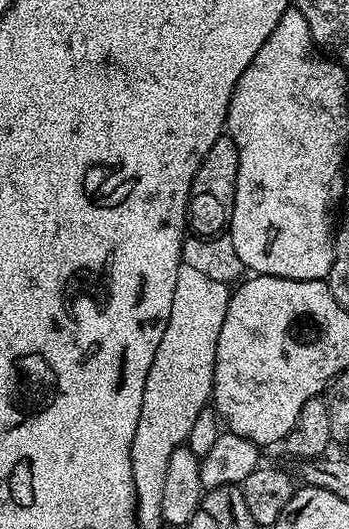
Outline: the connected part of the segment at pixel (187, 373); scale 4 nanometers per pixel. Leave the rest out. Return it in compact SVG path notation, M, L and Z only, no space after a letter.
M181 264L176 275L176 295L172 299L172 315L168 327L164 327L164 339L156 347L148 379L144 383L144 403L140 407L140 423L136 423L136 439L132 439L132 477L136 499L142 497L142 505L150 509L158 501L158 489L164 489L162 469L168 471L168 461L172 453L183 448L189 439L189 432L196 417L209 406L214 391L214 364L216 363L216 343L220 339L220 327L228 311L231 290L216 279L208 279L201 271Z

